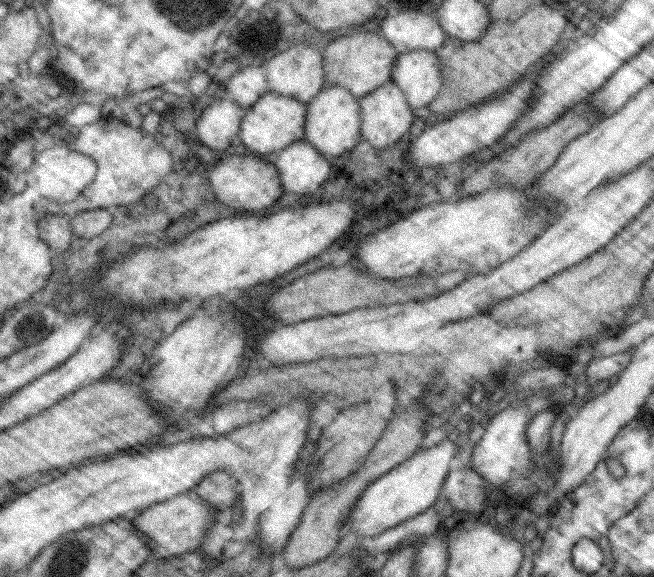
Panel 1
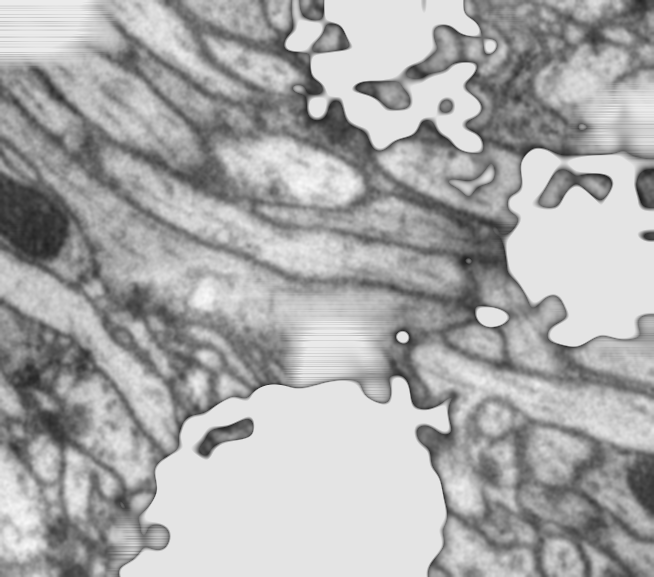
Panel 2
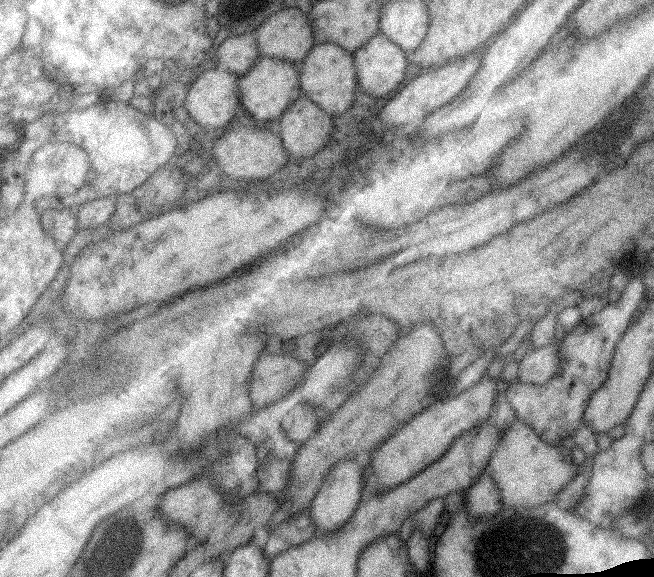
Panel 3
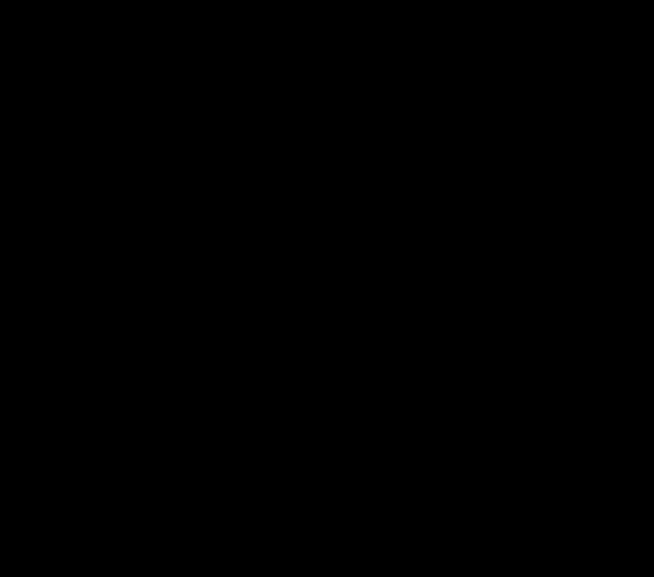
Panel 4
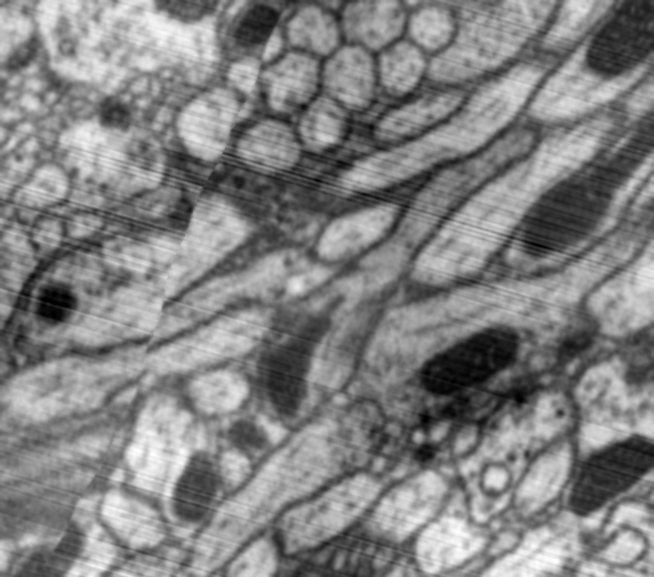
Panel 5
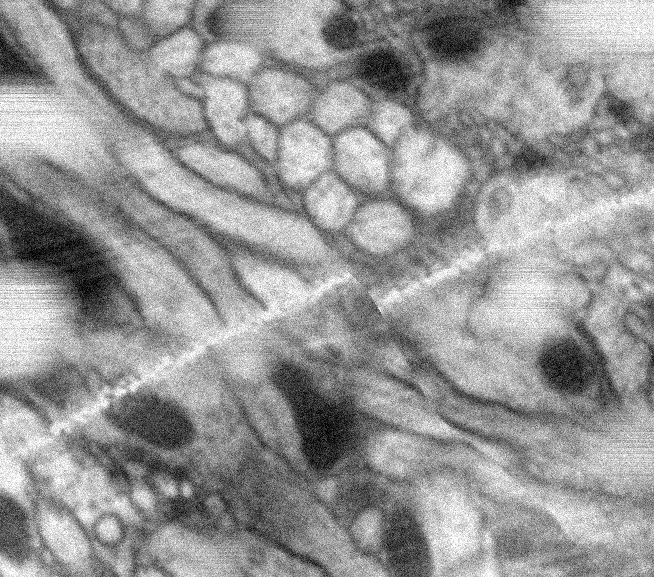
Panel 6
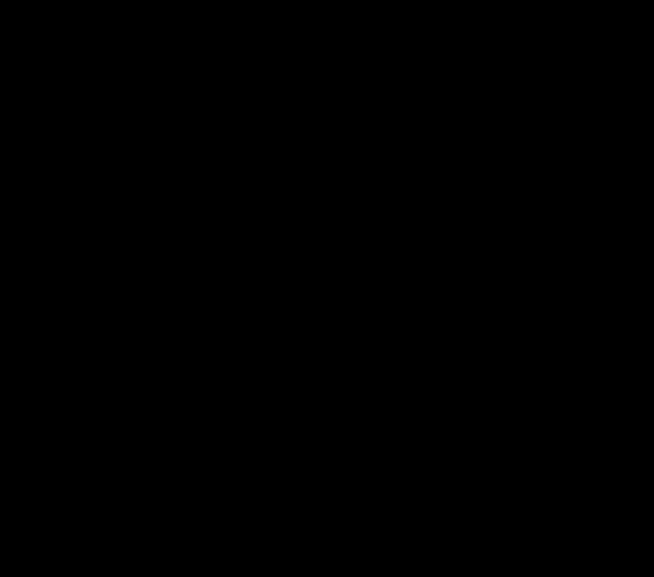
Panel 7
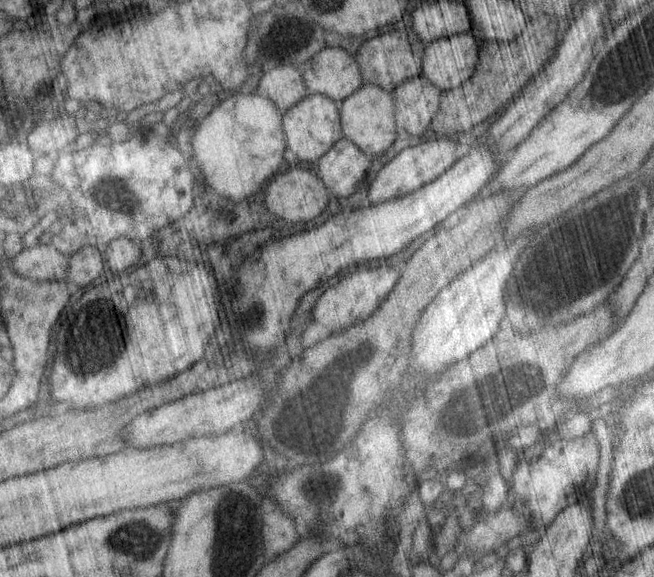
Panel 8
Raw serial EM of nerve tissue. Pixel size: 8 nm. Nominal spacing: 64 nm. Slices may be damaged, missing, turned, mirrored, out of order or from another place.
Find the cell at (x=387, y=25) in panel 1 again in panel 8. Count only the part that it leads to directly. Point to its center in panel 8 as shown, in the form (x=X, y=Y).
(x=434, y=22)

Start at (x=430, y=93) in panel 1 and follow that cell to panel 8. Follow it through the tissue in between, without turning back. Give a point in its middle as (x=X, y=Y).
(x=450, y=61)

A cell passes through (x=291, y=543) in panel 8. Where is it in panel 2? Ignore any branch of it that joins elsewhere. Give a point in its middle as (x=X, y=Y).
(x=492, y=420)

